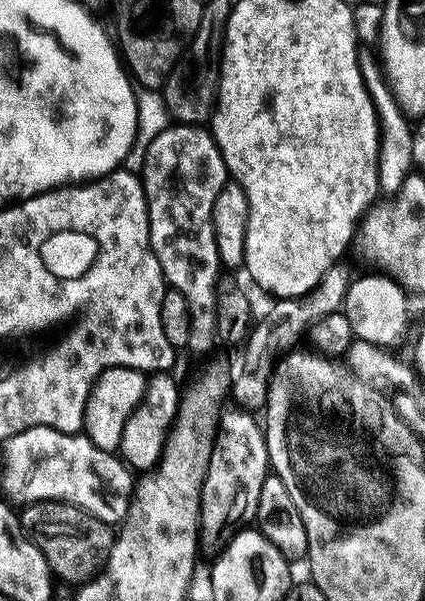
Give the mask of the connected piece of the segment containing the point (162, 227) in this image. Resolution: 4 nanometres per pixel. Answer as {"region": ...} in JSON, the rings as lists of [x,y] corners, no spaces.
{"region":[[[169,124],[153,143],[146,149],[145,166],[142,173],[144,195],[148,205],[148,227],[150,228],[150,244],[154,256],[158,256],[158,264],[164,273],[164,281],[171,289],[182,292],[186,296],[186,304],[190,308],[190,340],[187,349],[197,350],[204,354],[218,340],[216,328],[216,281],[222,276],[218,244],[214,244],[214,200],[218,200],[218,192],[222,192],[230,175],[222,160],[222,152],[212,139],[211,129],[200,124]]]}

